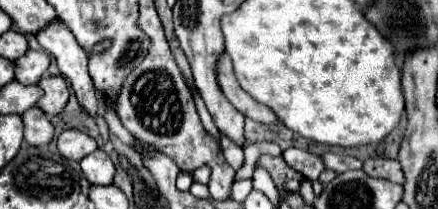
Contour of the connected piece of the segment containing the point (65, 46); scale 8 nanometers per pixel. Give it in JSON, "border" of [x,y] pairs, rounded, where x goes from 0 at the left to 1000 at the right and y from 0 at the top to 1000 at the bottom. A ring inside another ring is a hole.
{"border":[[[126,96],[107,124],[98,124],[80,163],[80,182],[98,239],[107,239],[112,258],[126,268],[135,344],[162,392],[185,517],[208,555],[221,545],[226,478],[221,478],[217,421],[212,421],[212,383],[199,335],[203,258],[189,220],[180,220],[180,201],[162,163],[162,144],[148,124],[148,105]]]}

